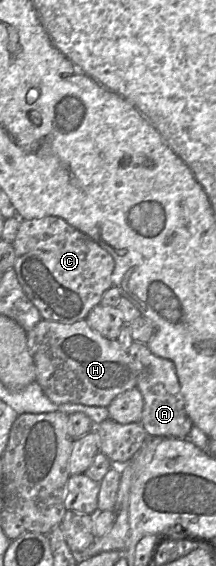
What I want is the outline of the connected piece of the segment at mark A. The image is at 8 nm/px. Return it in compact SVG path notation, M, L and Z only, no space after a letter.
M133 341L128 349L137 375L137 388L142 394L144 406L141 423L148 437L188 438L193 423L185 409L185 402L172 361L154 355L146 344Z

